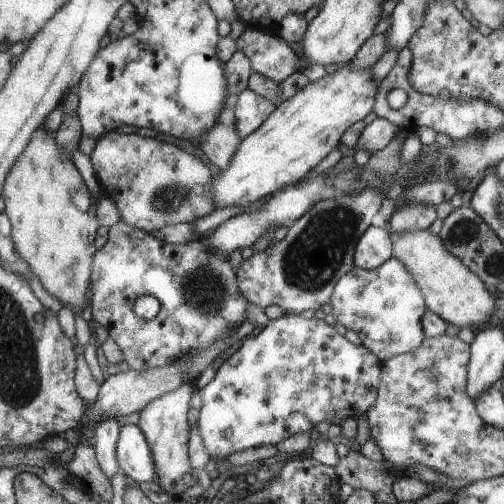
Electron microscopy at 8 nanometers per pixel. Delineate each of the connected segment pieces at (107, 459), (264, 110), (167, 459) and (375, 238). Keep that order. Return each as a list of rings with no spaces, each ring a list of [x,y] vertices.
[[[103,418],[92,425],[95,444],[93,450],[99,468],[107,479],[118,472],[115,460],[115,446],[118,438],[119,424],[115,418]]]
[[[245,88],[236,95],[234,120],[235,134],[243,139],[254,132],[267,119],[267,116],[276,108],[271,100],[259,96]]]
[[[182,383],[175,386],[174,390],[165,392],[153,400],[149,400],[141,410],[139,410],[138,428],[145,436],[145,441],[151,448],[153,462],[155,462],[155,483],[163,488],[172,498],[176,498],[187,488],[183,484],[183,474],[191,472],[189,468],[188,439],[190,425],[187,421],[187,412],[190,408],[190,399],[195,393],[195,385]]]
[[[367,226],[354,247],[353,267],[372,270],[391,257],[392,238],[381,227]]]

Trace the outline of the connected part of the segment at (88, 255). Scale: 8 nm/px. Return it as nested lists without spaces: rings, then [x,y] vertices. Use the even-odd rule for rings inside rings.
[[[43,127],[34,132],[11,167],[1,196],[10,218],[15,252],[39,278],[45,292],[57,298],[61,306],[71,306],[75,314],[90,305],[85,294],[90,288],[91,260],[96,252],[94,240],[99,226],[94,203],[81,212],[71,202],[71,194],[86,186],[72,162],[57,148],[54,137],[54,132],[45,132]]]

